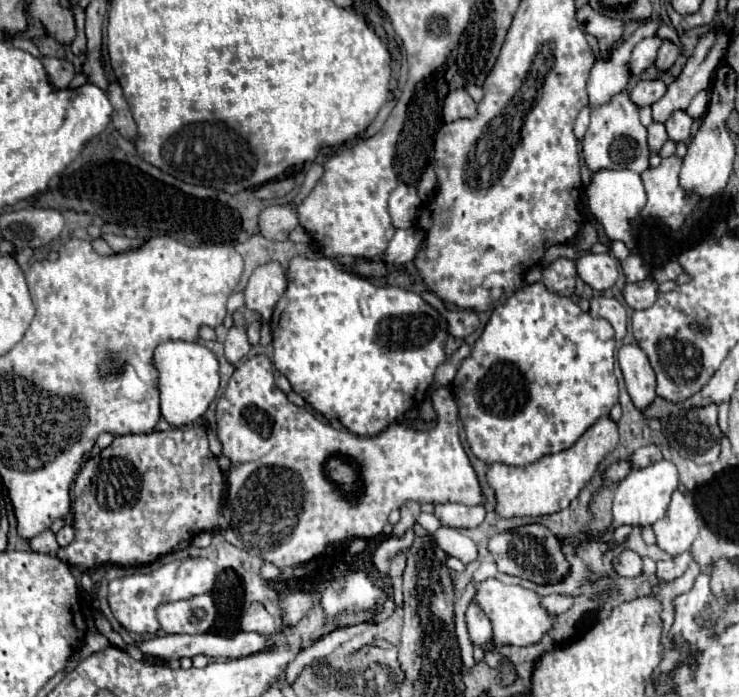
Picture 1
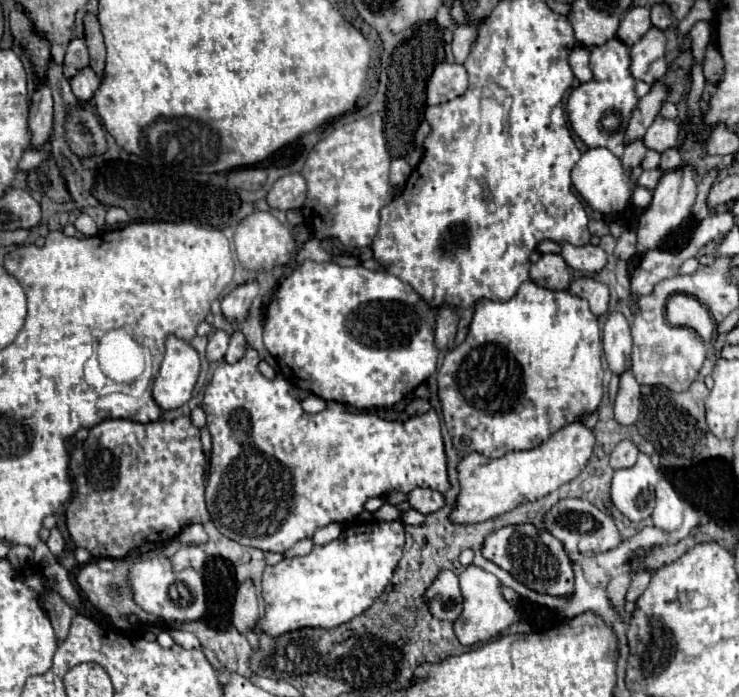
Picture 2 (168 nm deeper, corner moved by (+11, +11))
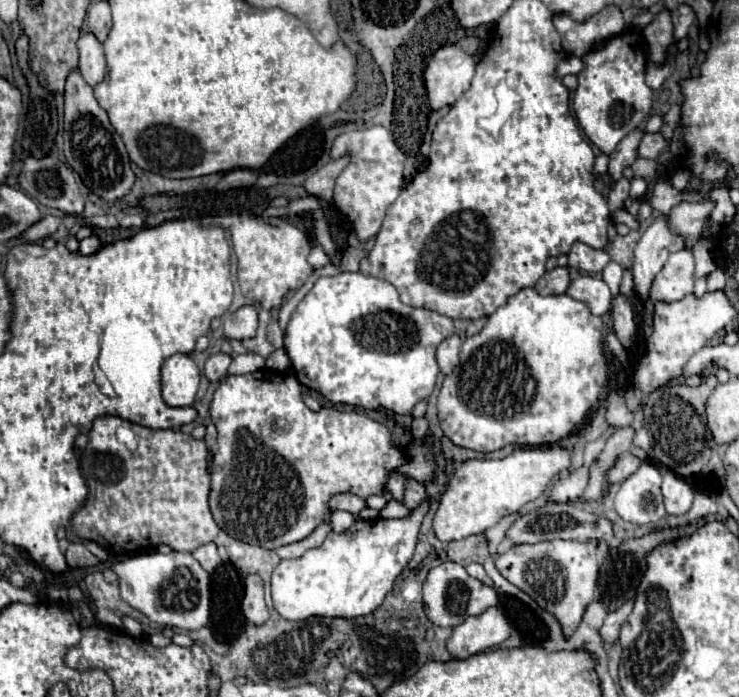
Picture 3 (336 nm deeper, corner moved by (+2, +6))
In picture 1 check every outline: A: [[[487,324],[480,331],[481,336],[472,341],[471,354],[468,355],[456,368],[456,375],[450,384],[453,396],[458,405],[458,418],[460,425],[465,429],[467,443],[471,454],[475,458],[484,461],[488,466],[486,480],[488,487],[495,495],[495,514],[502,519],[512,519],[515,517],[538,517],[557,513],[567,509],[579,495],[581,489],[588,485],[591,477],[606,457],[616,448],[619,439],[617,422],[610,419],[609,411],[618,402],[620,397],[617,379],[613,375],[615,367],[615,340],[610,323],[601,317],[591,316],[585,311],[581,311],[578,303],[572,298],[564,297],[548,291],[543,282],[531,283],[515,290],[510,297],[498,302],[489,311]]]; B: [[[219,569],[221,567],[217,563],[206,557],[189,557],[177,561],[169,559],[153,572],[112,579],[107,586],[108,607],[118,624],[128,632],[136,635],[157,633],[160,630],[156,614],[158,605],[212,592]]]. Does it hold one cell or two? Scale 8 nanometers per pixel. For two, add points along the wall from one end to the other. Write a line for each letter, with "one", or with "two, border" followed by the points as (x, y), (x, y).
A: two, border (607, 416), (599, 418), (569, 448), (545, 454), (527, 464), (494, 462), (487, 465)
B: one

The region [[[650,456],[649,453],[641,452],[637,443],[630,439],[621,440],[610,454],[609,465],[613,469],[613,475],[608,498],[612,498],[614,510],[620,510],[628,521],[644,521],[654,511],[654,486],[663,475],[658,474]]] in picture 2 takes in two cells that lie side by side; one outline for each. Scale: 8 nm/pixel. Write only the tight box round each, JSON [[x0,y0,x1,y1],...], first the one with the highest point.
[[609,440,640,471],[608,452,663,521]]

